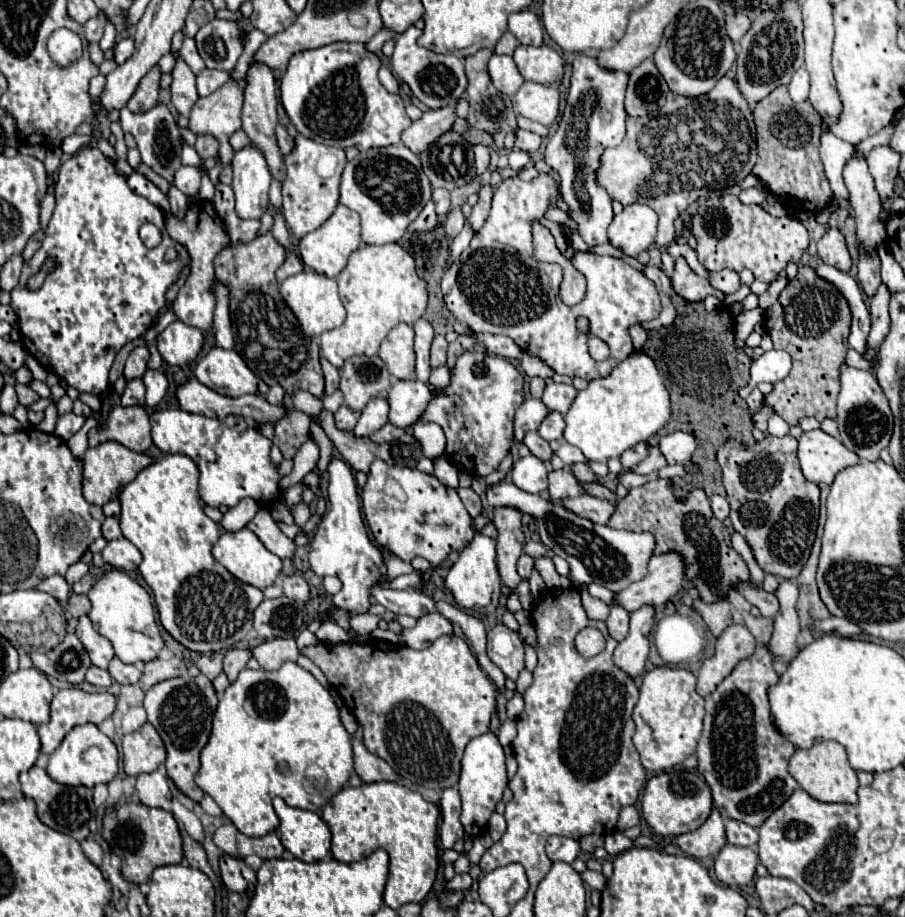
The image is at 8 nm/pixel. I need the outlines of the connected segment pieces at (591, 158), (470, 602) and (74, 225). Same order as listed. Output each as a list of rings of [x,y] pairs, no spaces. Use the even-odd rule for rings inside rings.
[[[576,55],[572,63],[572,81],[566,99],[566,109],[558,131],[548,139],[544,161],[560,175],[560,191],[572,209],[572,219],[578,223],[578,233],[590,245],[608,243],[606,229],[612,221],[612,201],[600,185],[596,185],[596,169],[600,169],[600,153],[620,145],[626,133],[624,93],[628,73],[600,67],[592,55]]]
[[[476,533],[472,543],[460,553],[460,559],[450,567],[444,585],[454,595],[454,601],[464,609],[474,609],[480,613],[494,613],[500,599],[500,575],[494,563],[496,557],[496,541]]]
[[[84,147],[68,161],[62,163],[56,177],[56,209],[46,229],[42,247],[34,257],[24,265],[20,283],[12,291],[12,309],[18,317],[18,327],[22,333],[24,349],[38,359],[48,371],[62,377],[70,387],[80,393],[102,395],[108,387],[108,373],[114,363],[116,353],[132,339],[138,339],[154,323],[156,315],[166,309],[166,289],[178,279],[180,269],[184,267],[186,249],[178,241],[168,237],[164,225],[162,209],[156,209],[148,199],[132,193],[128,189],[128,179],[116,173],[112,161],[108,161],[98,147]],[[142,223],[154,223],[162,233],[162,243],[154,249],[148,249],[138,229]],[[174,247],[178,257],[166,261],[166,249]],[[46,259],[54,259],[56,267],[46,275],[44,285],[38,291],[28,291],[26,281],[30,275],[38,273]]]

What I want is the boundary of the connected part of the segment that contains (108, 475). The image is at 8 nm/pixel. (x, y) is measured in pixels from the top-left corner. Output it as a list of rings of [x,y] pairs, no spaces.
[[[106,441],[98,447],[90,447],[84,453],[82,491],[84,491],[86,501],[94,505],[108,503],[120,493],[120,489],[124,489],[124,485],[128,485],[128,481],[132,481],[132,477],[136,477],[136,473],[140,473],[140,469],[144,469],[144,465],[150,465],[152,461],[154,461],[152,457],[144,453],[134,453],[116,441]]]

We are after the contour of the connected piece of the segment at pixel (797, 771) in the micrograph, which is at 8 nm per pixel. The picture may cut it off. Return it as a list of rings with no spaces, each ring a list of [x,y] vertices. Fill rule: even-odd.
[[[820,741],[810,749],[796,749],[790,757],[790,775],[798,781],[798,785],[816,801],[824,803],[856,803],[858,801],[858,777],[850,767],[846,749],[838,741]]]

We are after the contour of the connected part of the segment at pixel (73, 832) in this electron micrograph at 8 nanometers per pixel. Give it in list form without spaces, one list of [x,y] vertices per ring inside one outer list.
[[[32,767],[30,771],[24,771],[20,775],[20,783],[22,783],[22,793],[26,797],[32,797],[36,801],[36,807],[38,807],[38,819],[64,833],[64,835],[70,835],[74,837],[76,841],[82,841],[90,835],[90,829],[88,829],[88,823],[90,819],[96,815],[96,805],[92,801],[92,791],[86,789],[86,787],[68,787],[68,785],[60,785],[56,781],[52,781],[44,769],[40,767]]]

